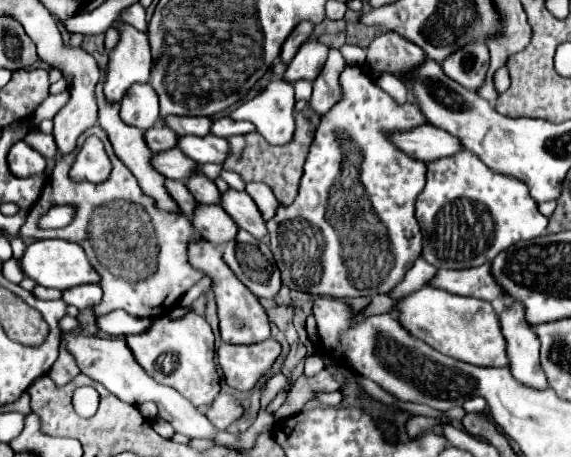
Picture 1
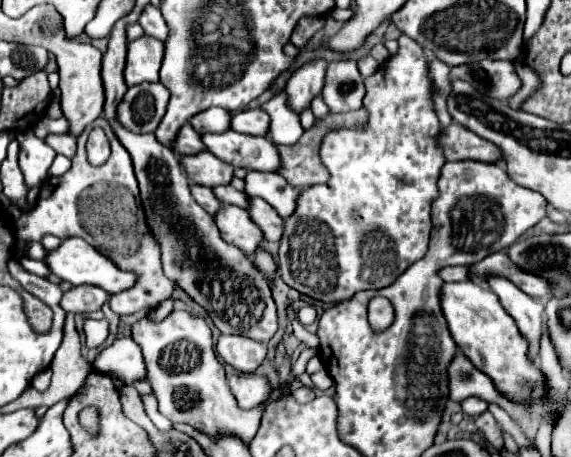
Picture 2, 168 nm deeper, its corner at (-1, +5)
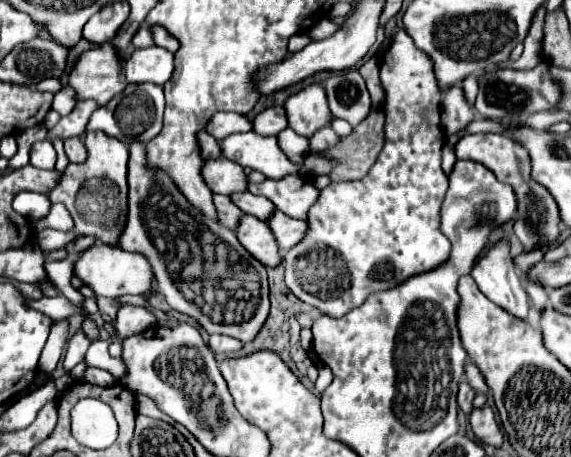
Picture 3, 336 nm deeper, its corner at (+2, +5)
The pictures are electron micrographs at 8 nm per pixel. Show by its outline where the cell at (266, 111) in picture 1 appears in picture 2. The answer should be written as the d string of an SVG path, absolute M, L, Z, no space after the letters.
M286 92L276 94L266 104L260 106L270 116L270 134L276 144L294 144L300 140L304 128L294 110L288 108Z

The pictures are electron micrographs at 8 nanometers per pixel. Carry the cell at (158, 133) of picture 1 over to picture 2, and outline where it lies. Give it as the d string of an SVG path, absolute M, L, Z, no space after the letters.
M184 124L180 128L180 134L172 140L172 152L180 156L180 154L196 154L200 150L204 150L204 144L200 142L200 134L192 130L192 126Z

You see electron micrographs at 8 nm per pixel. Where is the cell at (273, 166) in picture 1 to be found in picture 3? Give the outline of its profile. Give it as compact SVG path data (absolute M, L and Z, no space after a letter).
M373 108L365 122L361 122L351 136L343 138L339 146L323 152L331 158L341 160L339 166L329 174L333 182L359 180L369 172L383 146L383 126L385 114Z

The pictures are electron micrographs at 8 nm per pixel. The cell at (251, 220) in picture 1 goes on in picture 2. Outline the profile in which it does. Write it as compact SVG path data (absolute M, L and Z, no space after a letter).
M248 196L248 212L250 212L250 218L256 222L256 226L260 226L264 240L274 240L274 242L280 240L282 218L268 202L256 196Z

